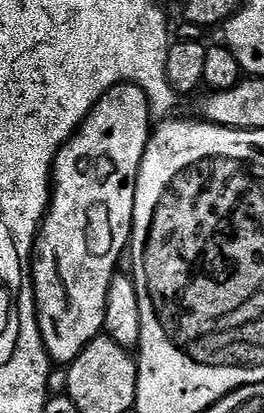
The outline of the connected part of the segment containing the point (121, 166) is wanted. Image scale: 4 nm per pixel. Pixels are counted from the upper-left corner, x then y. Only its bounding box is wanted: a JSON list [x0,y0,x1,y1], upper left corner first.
[32,83,154,365]

